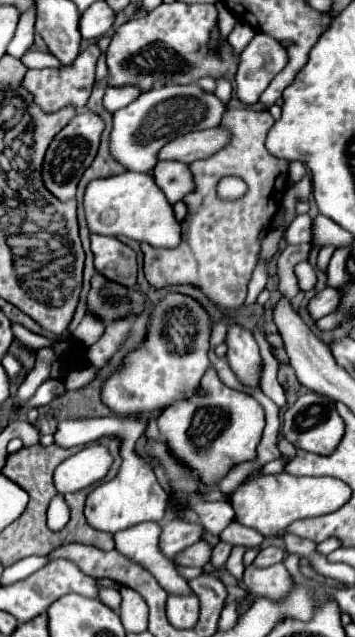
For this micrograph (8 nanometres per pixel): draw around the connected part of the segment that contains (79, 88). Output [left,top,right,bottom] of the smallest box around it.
[21,43,99,113]

